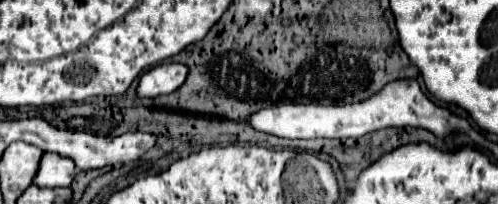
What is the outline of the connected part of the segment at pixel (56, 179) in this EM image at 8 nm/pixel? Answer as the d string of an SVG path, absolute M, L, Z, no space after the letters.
M47 152L41 160L39 176L35 176L35 184L41 188L59 188L59 186L63 188L63 186L71 186L75 174L77 168L71 158Z

